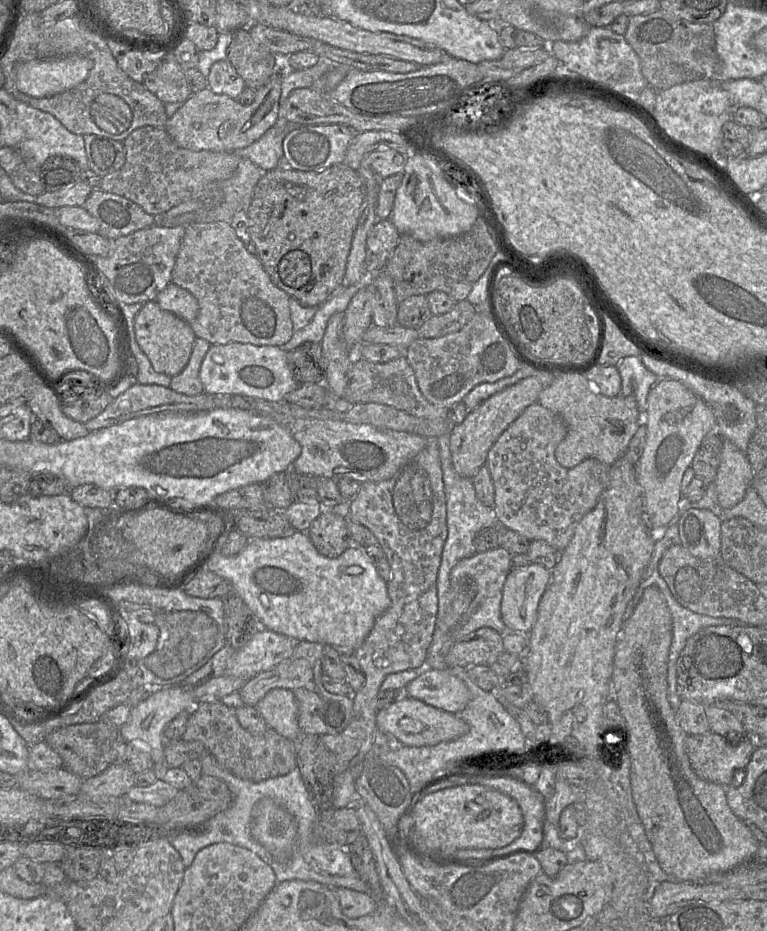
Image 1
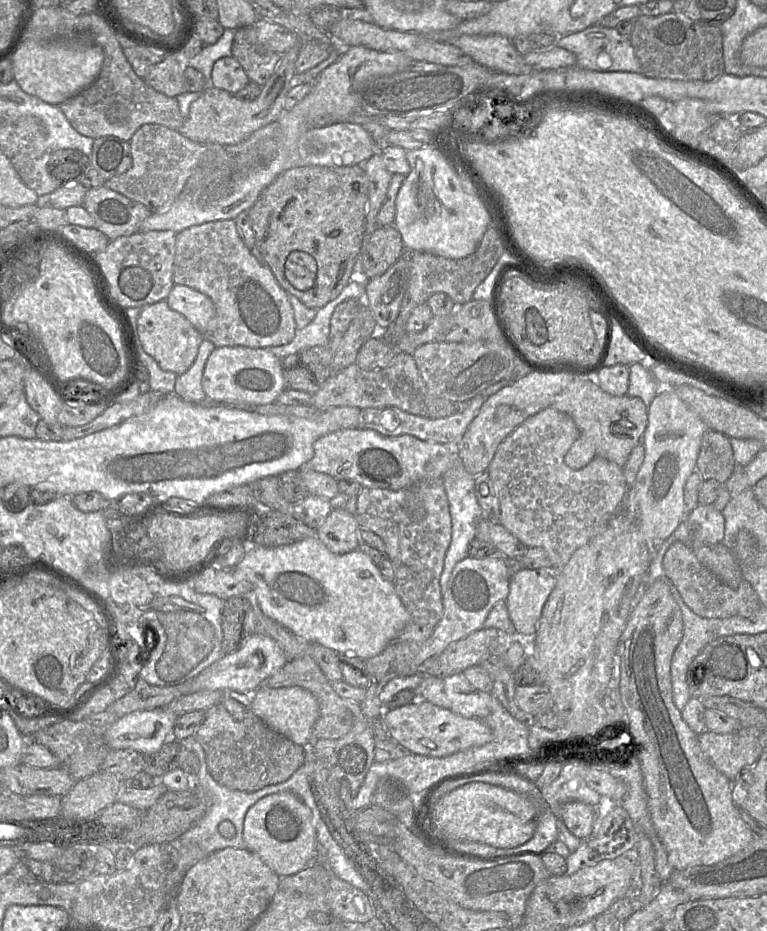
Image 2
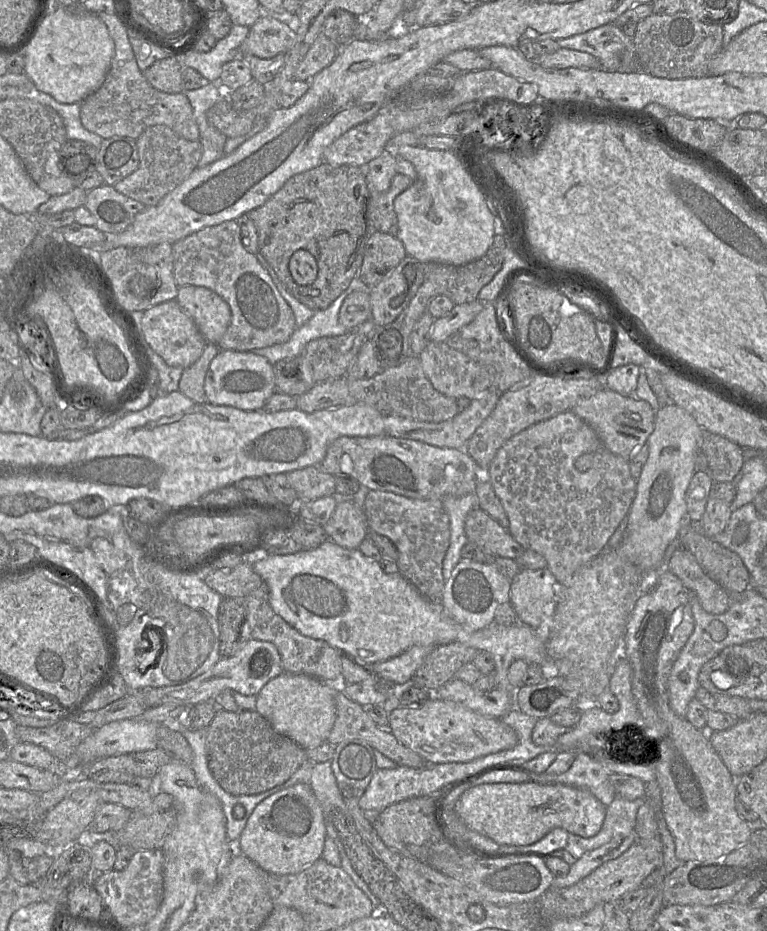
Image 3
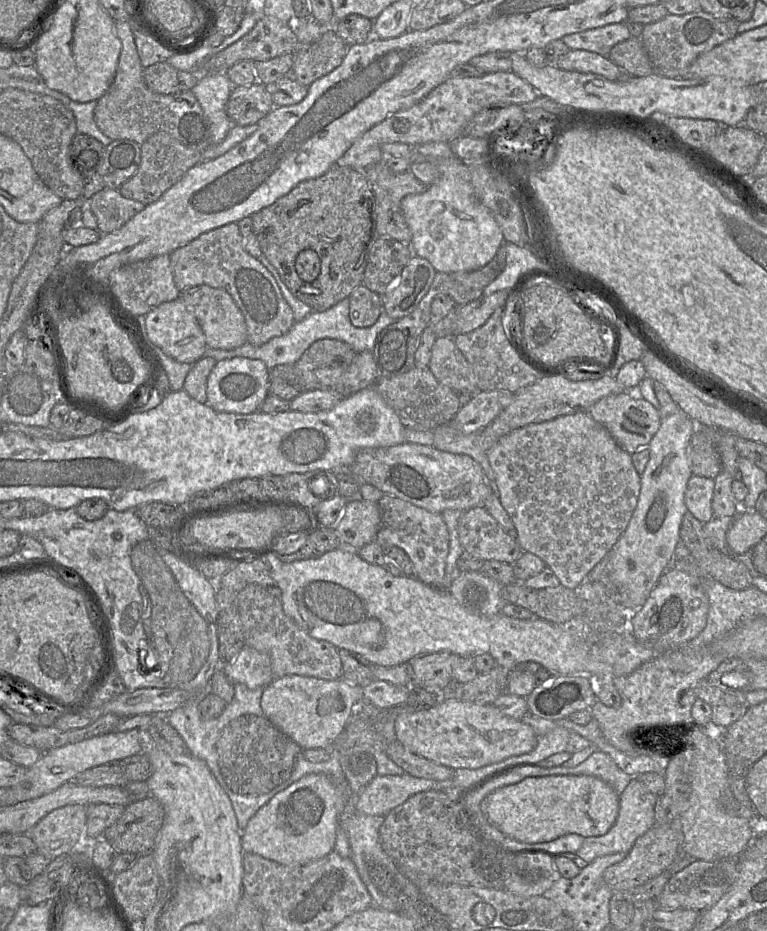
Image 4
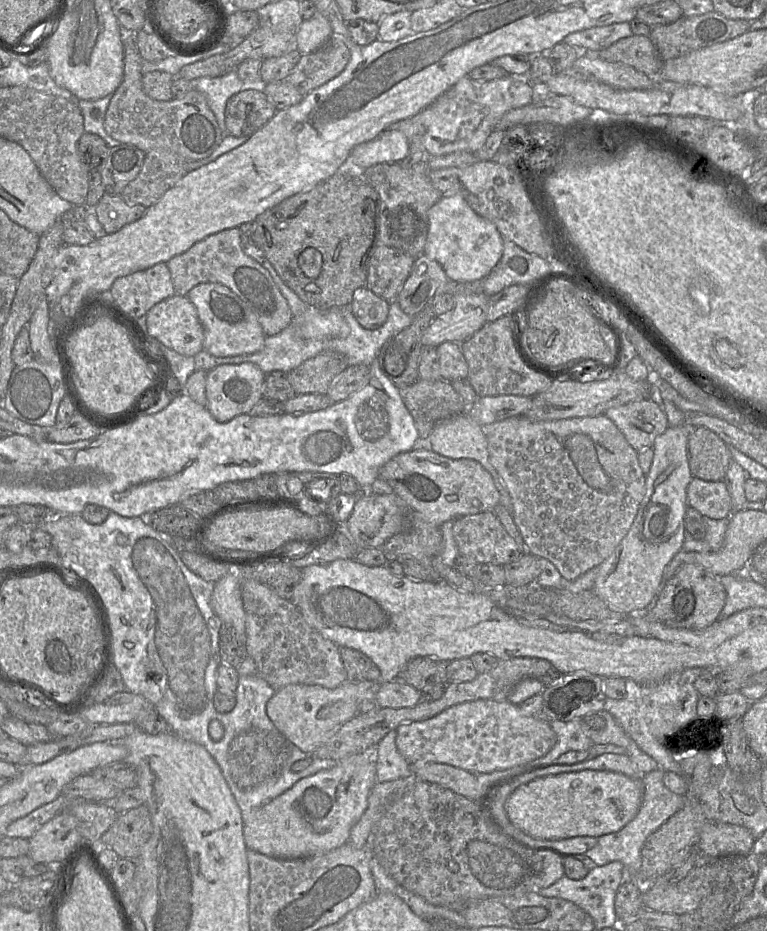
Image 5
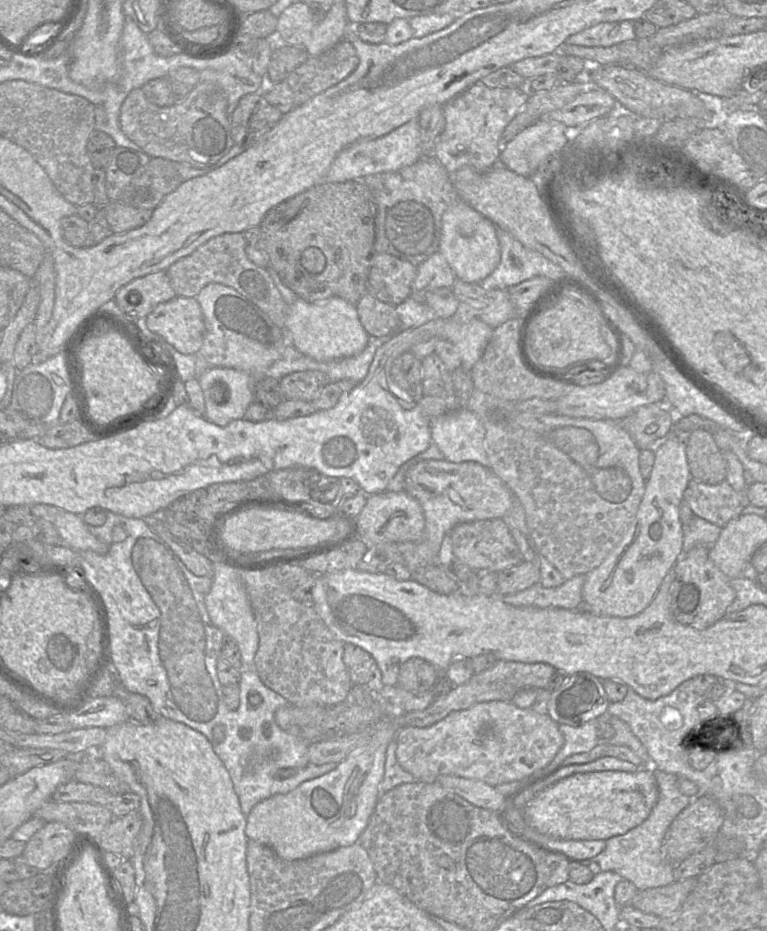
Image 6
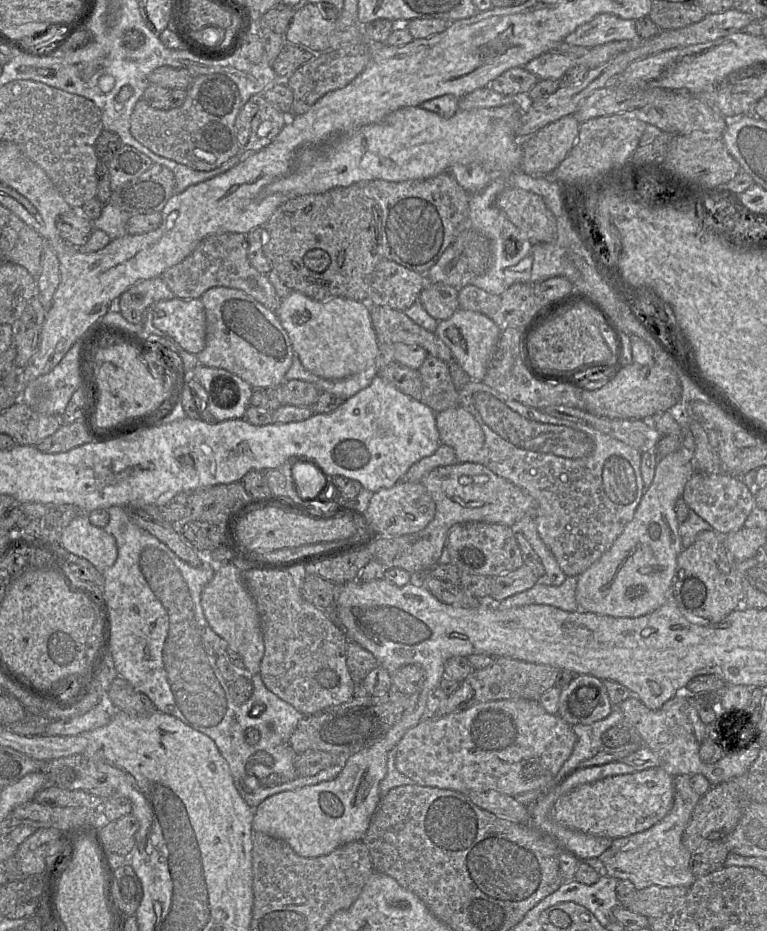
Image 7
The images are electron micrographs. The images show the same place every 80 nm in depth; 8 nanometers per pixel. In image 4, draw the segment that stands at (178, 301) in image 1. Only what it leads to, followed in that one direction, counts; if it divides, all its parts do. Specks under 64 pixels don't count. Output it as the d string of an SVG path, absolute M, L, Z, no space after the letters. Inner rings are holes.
M201 285L180 292L180 299L197 318L209 348L230 350L247 341L245 318L233 298L223 289Z

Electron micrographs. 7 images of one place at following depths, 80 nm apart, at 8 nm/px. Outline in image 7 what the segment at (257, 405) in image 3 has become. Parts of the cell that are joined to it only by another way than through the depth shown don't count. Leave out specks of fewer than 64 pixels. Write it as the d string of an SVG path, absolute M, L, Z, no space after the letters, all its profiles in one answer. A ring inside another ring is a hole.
M201 364L193 369L193 379L208 393L208 410L217 422L243 417L254 391L249 383L225 369Z

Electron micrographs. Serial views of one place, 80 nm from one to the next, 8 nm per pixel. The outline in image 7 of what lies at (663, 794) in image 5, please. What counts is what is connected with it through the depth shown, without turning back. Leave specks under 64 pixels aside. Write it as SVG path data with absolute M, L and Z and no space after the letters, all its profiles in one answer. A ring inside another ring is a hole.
M690 775L674 776L674 802L668 814L658 823L642 832L616 838L598 858L603 862L607 875L619 880L630 880L637 890L650 886L691 887L696 880L691 870L691 853L682 842L683 832L700 795L690 785Z

